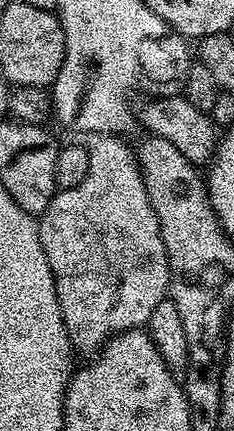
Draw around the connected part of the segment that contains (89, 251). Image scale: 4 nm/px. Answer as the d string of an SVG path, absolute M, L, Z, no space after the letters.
M102 135L97 138L95 145L89 146L88 175L76 187L58 189L48 207L37 218L40 243L44 247L44 255L48 255L48 267L52 267L52 279L56 287L56 299L60 303L60 315L64 319L64 327L68 331L68 339L75 350L93 354L101 350L111 337L126 329L141 329L148 323L153 309L157 304L167 300L170 291L170 264L168 251L164 247L164 239L160 235L160 219L156 219L156 211L152 211L152 203L148 199L146 184L142 178L142 169L138 165L135 150L125 145L123 138L118 135Z

